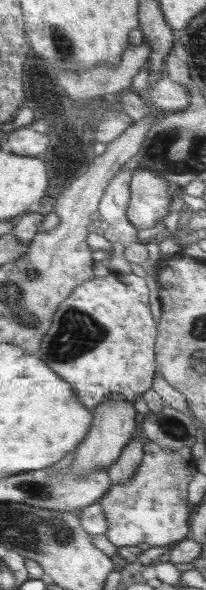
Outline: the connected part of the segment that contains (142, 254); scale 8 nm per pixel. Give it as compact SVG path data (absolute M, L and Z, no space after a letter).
M121 166L121 169L116 173L117 175L109 181L109 185L105 187L105 193L101 196L98 203L98 210L96 211L96 225L92 227L92 230L98 230L105 239L108 239L111 243L118 241L125 247L125 257L130 263L143 264L149 257L149 251L146 243L139 242L137 240L138 229L131 225L131 221L127 219L126 209L130 200L130 182L132 179L132 173L125 167Z

